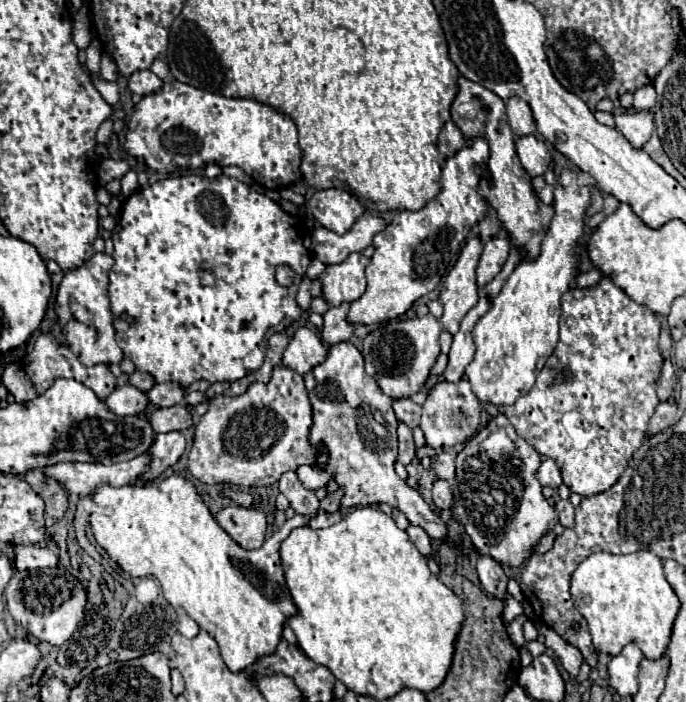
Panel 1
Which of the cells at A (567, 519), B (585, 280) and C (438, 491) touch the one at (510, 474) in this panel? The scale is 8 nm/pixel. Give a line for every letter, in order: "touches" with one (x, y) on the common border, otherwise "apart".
A: touches (556, 513)
B: apart
C: touches (452, 497)

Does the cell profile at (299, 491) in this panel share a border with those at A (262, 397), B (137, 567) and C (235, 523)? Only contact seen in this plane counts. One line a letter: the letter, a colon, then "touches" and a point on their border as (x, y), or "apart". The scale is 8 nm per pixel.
A: touches (283, 473)
B: touches (305, 514)
C: apart

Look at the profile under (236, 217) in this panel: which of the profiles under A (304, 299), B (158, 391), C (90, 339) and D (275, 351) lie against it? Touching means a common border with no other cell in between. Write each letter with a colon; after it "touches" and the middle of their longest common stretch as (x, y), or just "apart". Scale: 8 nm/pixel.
A: touches (296, 294)
B: touches (173, 381)
C: touches (111, 310)
D: touches (267, 342)

